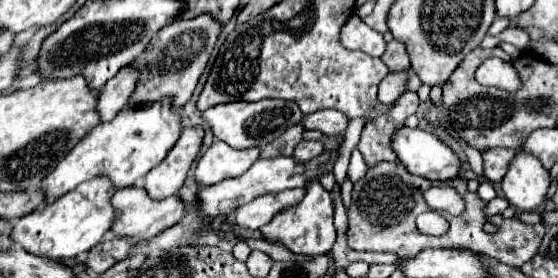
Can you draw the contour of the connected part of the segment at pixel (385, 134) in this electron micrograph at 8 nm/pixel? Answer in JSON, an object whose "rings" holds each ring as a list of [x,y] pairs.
{"rings":[[[405,91],[385,115],[379,115],[365,125],[357,147],[363,153],[367,165],[375,165],[377,161],[397,161],[397,155],[391,149],[391,135],[397,131],[397,127],[401,129],[405,125],[405,119],[413,115],[417,107],[417,93]]]}

